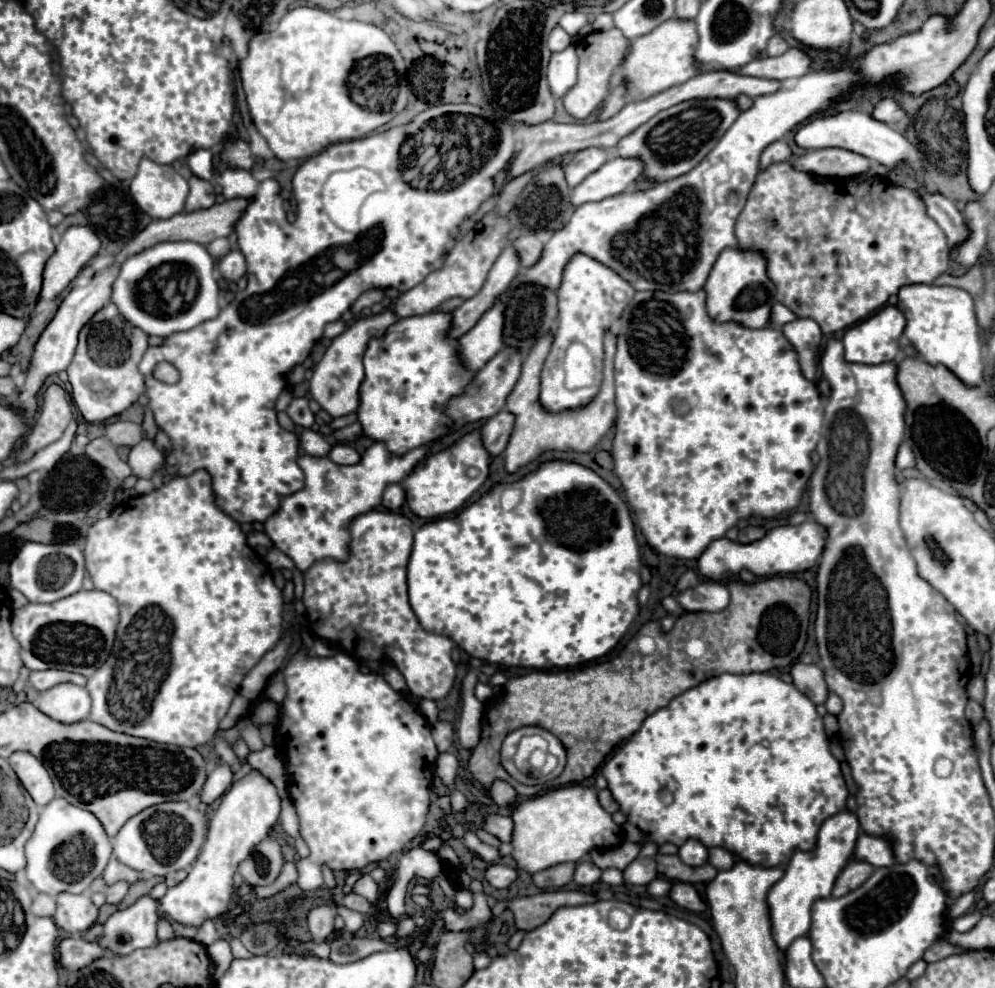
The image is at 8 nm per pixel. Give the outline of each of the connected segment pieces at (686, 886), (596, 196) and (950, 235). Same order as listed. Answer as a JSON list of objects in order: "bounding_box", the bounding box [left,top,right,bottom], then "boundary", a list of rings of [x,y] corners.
[{"bounding_box":[670,883,706,911],"boundary":[[[674,883],[670,897],[674,903],[678,903],[680,907],[684,907],[688,911],[704,911],[706,909],[704,899],[696,891],[696,887],[690,883]]]},{"bounding_box":[572,157,642,207],"boundary":[[[616,157],[572,189],[572,205],[578,207],[588,201],[602,201],[614,193],[622,193],[640,177],[640,173],[642,163],[638,159]]]},{"bounding_box":[918,189,966,247],"boundary":[[[922,189],[918,193],[926,201],[928,215],[944,231],[948,245],[954,247],[954,245],[958,245],[958,241],[964,241],[966,239],[966,221],[962,217],[962,213],[956,209],[956,205],[950,199],[946,199],[944,195],[932,195],[928,189]]]}]

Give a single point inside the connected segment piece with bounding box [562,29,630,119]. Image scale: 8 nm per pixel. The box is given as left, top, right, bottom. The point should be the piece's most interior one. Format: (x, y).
(598, 61)

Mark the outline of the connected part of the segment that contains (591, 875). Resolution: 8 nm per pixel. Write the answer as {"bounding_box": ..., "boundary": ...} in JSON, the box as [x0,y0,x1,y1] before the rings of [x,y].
{"bounding_box":[574,861,602,887],"boundary":[[[582,861],[576,865],[574,883],[580,887],[592,887],[594,883],[600,881],[600,875],[602,875],[602,869],[598,869],[592,861]]]}

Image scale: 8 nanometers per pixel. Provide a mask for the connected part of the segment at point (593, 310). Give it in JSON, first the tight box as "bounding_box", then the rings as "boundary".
{"bounding_box":[540,255,634,411],"boundary":[[[574,255],[564,269],[564,279],[558,295],[558,329],[554,333],[554,345],[546,357],[542,369],[542,391],[540,401],[550,411],[574,409],[586,405],[600,389],[602,383],[602,359],[604,359],[604,331],[610,329],[612,321],[620,317],[624,307],[634,297],[634,287],[622,281],[618,273],[606,269],[606,265],[586,257]]]}

